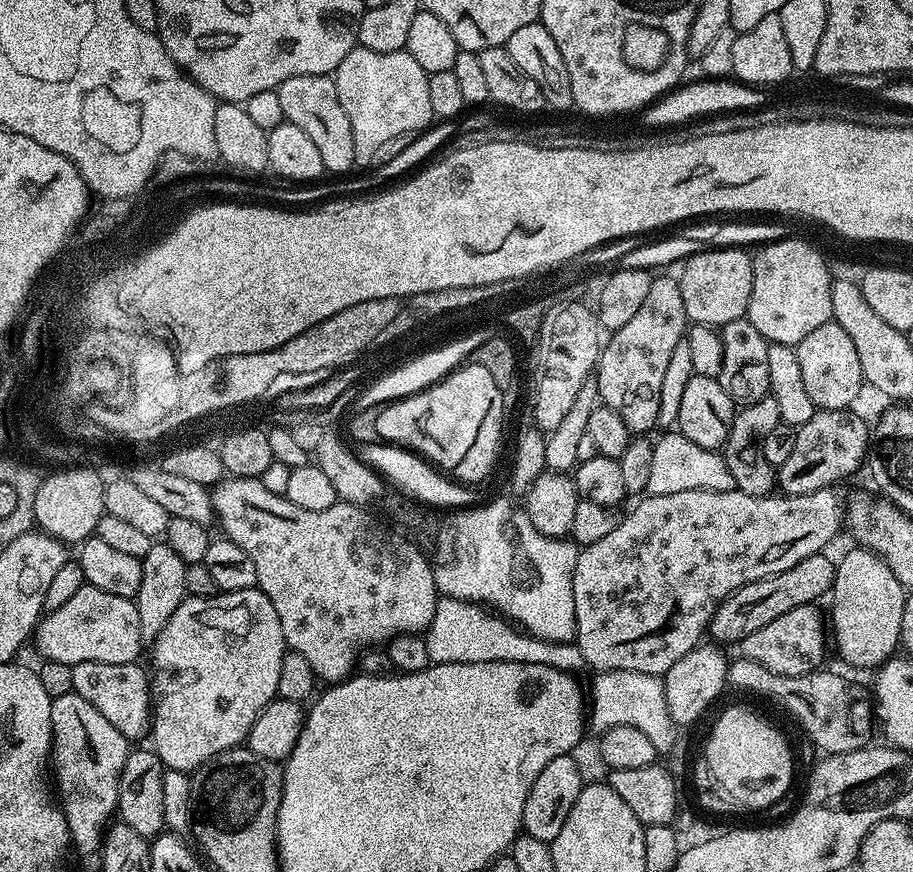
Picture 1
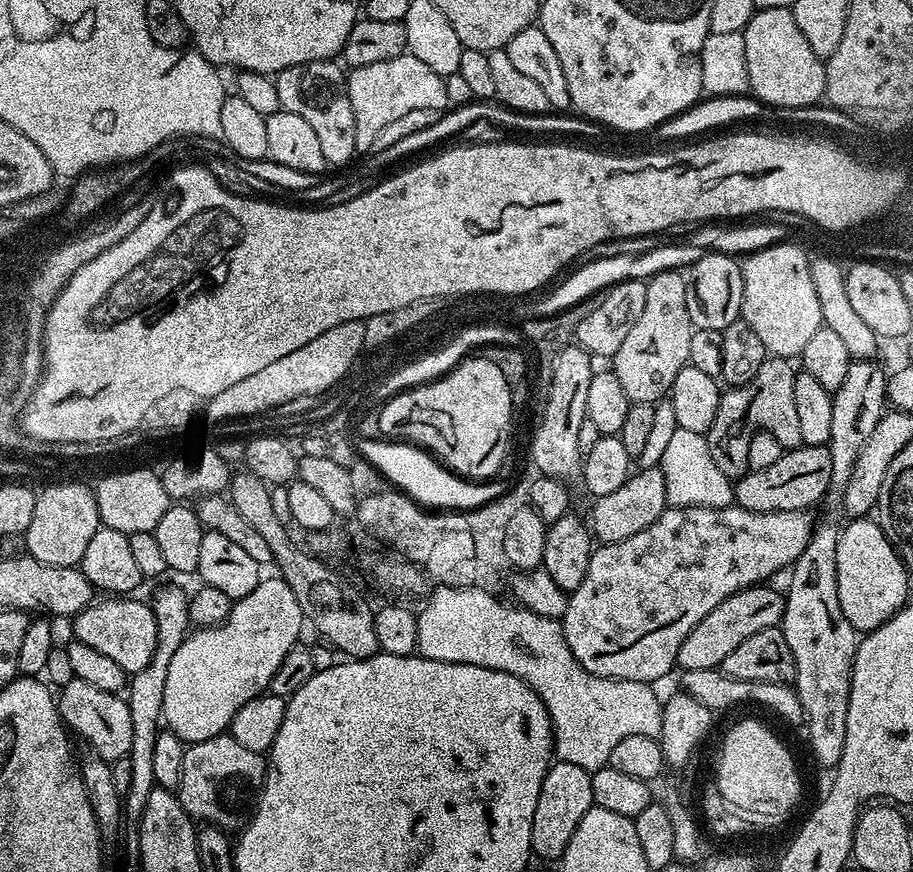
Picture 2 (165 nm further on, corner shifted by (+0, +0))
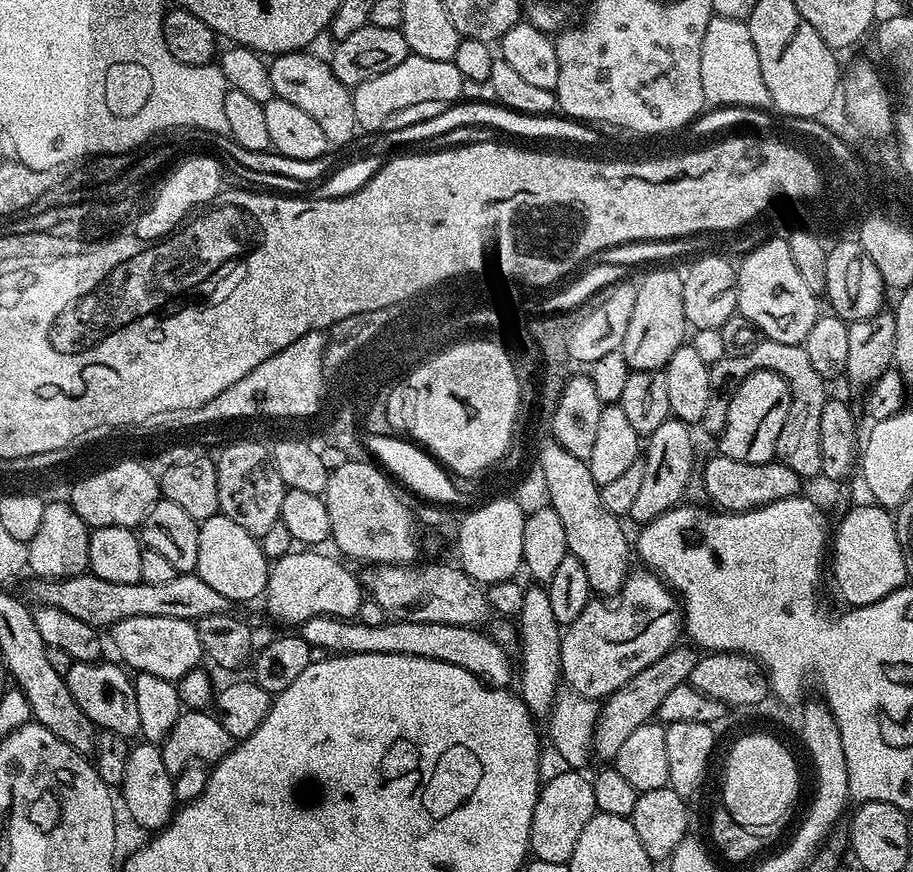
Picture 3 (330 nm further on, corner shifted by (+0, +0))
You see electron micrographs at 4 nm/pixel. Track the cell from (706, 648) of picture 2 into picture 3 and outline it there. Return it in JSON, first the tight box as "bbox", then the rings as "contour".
{"bbox":[592,646,698,762],"contour":[[[677,646],[671,648],[658,662],[650,662],[646,670],[638,670],[630,682],[626,682],[599,705],[600,717],[596,719],[596,729],[592,735],[592,751],[595,759],[600,762],[615,761],[618,749],[625,744],[627,736],[638,726],[649,723],[656,716],[658,706],[662,706],[662,698],[674,690],[674,686],[691,681],[692,671],[698,659],[695,647]]]}

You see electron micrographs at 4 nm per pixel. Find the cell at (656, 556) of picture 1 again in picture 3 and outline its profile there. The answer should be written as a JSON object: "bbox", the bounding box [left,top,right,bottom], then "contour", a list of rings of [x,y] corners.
{"bbox":[560,570,682,702],"contour":[[[647,570],[639,571],[629,571],[628,577],[625,578],[624,584],[620,587],[620,591],[616,595],[589,600],[586,610],[582,610],[582,614],[578,614],[578,618],[574,618],[574,622],[563,629],[560,637],[560,670],[562,680],[571,691],[576,692],[580,696],[585,696],[597,702],[603,701],[605,698],[611,696],[612,693],[617,692],[623,684],[630,682],[630,678],[634,678],[634,674],[638,674],[638,670],[646,670],[646,666],[650,666],[650,662],[658,662],[658,658],[662,658],[662,654],[666,654],[671,648],[677,647],[679,640],[676,639],[682,636],[682,605],[676,593],[655,572]]]}

